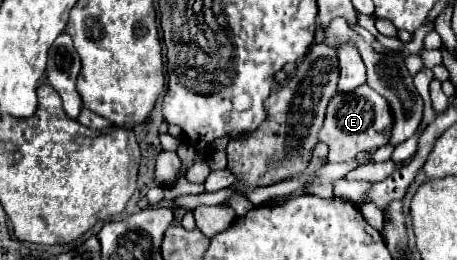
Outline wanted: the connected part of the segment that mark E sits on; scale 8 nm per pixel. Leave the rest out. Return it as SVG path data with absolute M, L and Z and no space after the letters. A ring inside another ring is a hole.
M368 84L360 86L360 90L354 90L352 94L336 94L326 110L326 120L320 130L320 142L328 144L330 162L348 162L358 152L374 150L390 140L394 128L394 112L390 102L374 92Z

